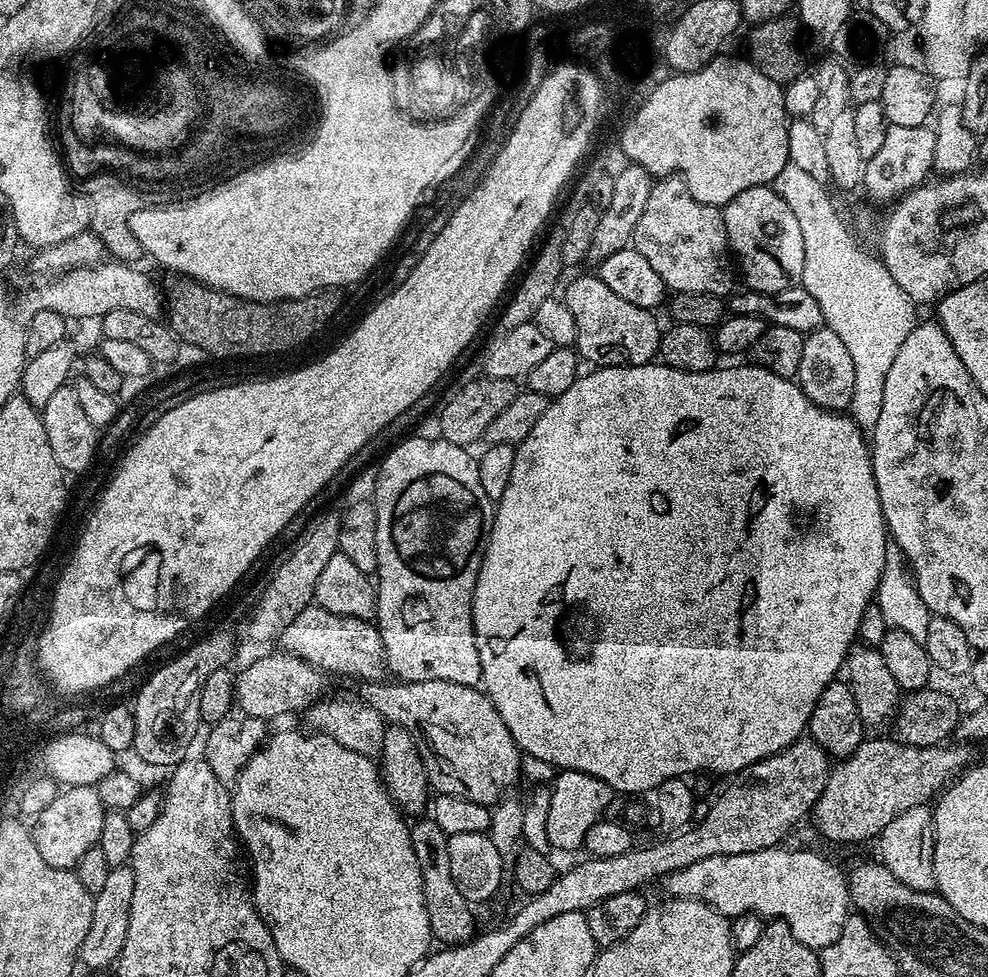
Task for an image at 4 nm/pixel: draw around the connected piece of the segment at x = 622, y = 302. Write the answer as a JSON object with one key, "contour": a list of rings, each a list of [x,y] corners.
{"contour":[[[599,275],[580,276],[568,284],[562,302],[574,314],[578,326],[575,351],[581,357],[588,356],[589,365],[611,366],[614,364],[650,364],[657,359],[660,350],[662,327],[653,313],[610,290]]]}

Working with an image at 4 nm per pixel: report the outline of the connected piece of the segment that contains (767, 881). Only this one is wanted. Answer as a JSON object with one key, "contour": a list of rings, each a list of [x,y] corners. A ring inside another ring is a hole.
{"contour":[[[784,847],[696,860],[671,873],[663,881],[664,888],[669,897],[703,900],[729,918],[759,914],[784,920],[798,942],[823,950],[842,934],[849,918],[848,877],[816,852],[795,852]]]}

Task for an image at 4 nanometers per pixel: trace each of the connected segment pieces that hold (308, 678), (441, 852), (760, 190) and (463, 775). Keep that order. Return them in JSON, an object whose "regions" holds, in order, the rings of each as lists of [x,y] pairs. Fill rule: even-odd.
{"regions":[[[[275,650],[269,656],[260,656],[253,664],[245,666],[236,676],[235,707],[245,716],[262,718],[272,722],[275,716],[284,716],[287,712],[307,709],[320,697],[320,679],[322,673],[313,664],[292,656],[289,652]]],[[[420,818],[410,828],[410,842],[414,846],[414,858],[418,858],[418,866],[422,870],[422,894],[426,914],[430,918],[432,935],[441,945],[455,946],[465,944],[477,935],[476,920],[472,917],[473,905],[458,890],[454,882],[454,874],[450,874],[450,846],[448,836],[431,818]]],[[[757,186],[739,192],[728,204],[723,205],[724,225],[728,235],[731,251],[740,259],[740,268],[744,271],[744,280],[756,292],[771,294],[799,285],[802,281],[802,270],[806,262],[806,250],[802,246],[802,229],[798,226],[798,218],[794,218],[794,210],[782,202],[775,187]]],[[[441,680],[413,684],[388,683],[361,683],[359,699],[377,711],[388,724],[400,724],[411,734],[428,771],[428,783],[437,793],[458,794],[462,798],[470,798],[473,802],[489,806],[495,805],[501,797],[511,793],[508,791],[520,780],[522,753],[487,692],[476,686],[462,686],[458,682]]]]}

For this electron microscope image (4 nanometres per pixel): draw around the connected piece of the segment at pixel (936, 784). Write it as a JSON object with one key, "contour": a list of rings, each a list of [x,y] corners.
{"contour":[[[889,738],[889,740],[864,739],[854,754],[841,759],[837,763],[840,765],[837,768],[835,765],[829,771],[826,786],[810,813],[811,819],[816,819],[817,830],[826,839],[833,840],[836,844],[860,844],[863,840],[875,841],[884,828],[890,826],[894,818],[898,818],[898,814],[919,804],[927,805],[945,785],[955,781],[961,775],[962,769],[969,763],[967,762],[968,752],[964,749],[967,747],[948,747],[915,748],[909,744],[901,744],[895,738]]]}

